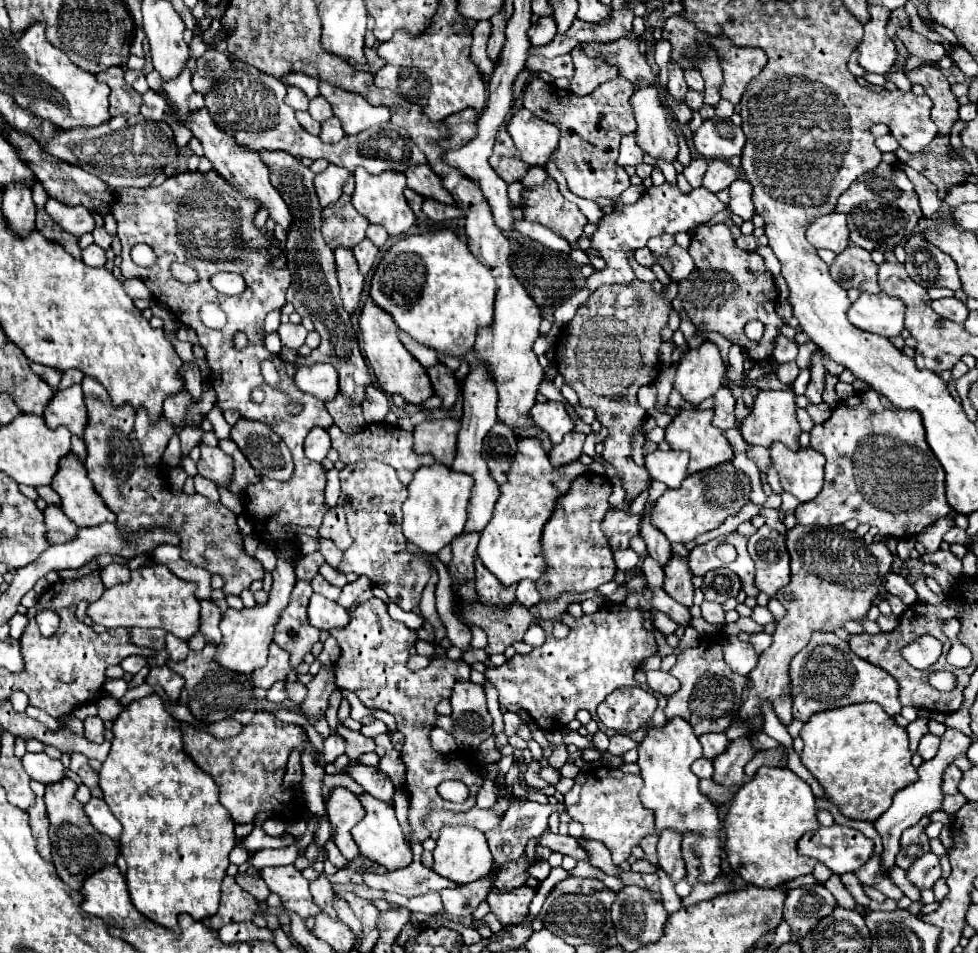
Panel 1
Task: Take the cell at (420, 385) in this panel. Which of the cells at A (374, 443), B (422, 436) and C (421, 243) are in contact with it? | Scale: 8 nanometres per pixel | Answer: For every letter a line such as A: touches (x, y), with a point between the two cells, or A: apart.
A: apart
B: apart
C: touches (385, 311)

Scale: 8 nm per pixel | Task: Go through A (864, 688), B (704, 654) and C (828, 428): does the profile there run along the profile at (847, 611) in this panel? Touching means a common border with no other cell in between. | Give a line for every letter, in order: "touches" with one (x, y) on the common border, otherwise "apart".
A: touches (803, 649)
B: touches (741, 703)
C: touches (819, 525)

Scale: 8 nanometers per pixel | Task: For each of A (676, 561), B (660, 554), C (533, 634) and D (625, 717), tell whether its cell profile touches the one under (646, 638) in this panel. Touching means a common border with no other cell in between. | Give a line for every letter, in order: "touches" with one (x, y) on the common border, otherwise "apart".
A: apart
B: apart
C: touches (545, 634)
D: touches (603, 699)

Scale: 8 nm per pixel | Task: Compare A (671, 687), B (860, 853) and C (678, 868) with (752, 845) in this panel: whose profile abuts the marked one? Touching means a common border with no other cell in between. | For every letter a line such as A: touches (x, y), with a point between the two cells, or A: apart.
A: apart
B: touches (802, 854)
C: apart

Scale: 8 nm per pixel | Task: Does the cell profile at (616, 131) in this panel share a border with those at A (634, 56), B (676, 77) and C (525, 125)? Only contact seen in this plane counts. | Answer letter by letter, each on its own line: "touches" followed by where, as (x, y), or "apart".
A: touches (626, 79)
B: apart
C: touches (544, 121)

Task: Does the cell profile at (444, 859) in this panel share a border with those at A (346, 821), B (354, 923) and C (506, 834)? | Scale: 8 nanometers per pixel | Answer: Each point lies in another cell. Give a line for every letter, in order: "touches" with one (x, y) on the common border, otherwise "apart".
A: apart
B: apart
C: touches (488, 846)

